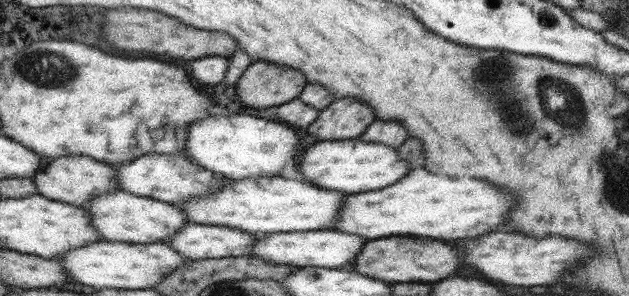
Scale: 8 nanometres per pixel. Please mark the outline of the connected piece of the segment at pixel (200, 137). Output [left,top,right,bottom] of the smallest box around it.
[182,110,302,180]

